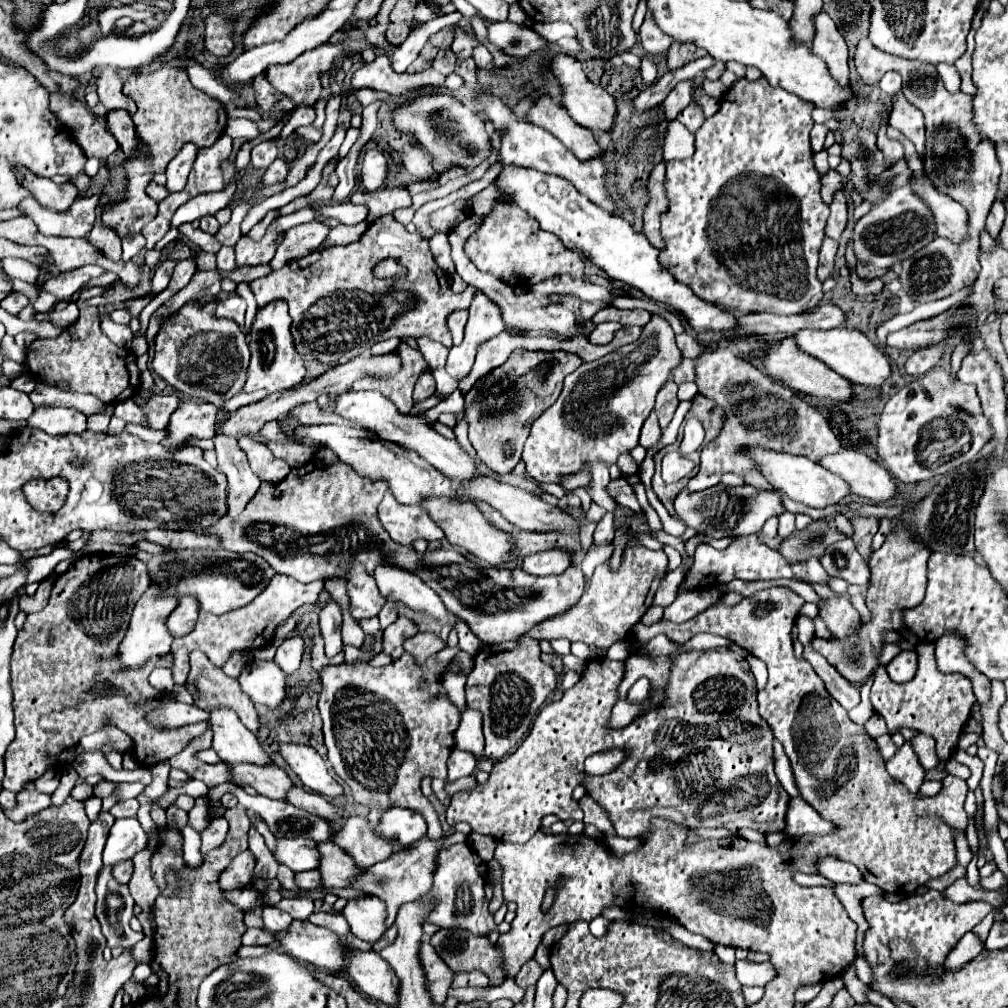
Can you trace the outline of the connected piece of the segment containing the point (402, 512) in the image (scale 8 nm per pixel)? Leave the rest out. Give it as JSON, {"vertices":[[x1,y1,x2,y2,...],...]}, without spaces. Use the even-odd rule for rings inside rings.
{"vertices":[[385,492,377,514,383,528,395,542,409,546,417,538,425,538,429,542,443,538,441,528,425,512,421,512,421,506,399,504,391,492]]}

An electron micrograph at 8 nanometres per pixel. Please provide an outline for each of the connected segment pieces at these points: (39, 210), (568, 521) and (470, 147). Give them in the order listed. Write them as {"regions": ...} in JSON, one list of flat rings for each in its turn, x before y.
{"regions":[[[93,194,81,200,75,200,75,204,65,212,43,208,33,198,23,198,15,208,23,212,25,218,31,218,39,228,39,232,45,236,85,238,89,234,89,228,93,228,95,224,101,196,103,194]],[[473,476,473,480,461,482,461,486,457,486,457,490,455,490,455,496,463,502,487,502,491,508,501,512,503,518,519,530,527,530,527,532,541,532,541,530,545,530,545,532,547,530,577,532,577,522,571,516,567,516,563,510,559,510,557,506,545,504,539,496,525,492,521,488,515,488,511,484,505,484,505,482,497,482,495,478,489,478,489,476]],[[449,92,419,94,403,106,395,108,393,126,403,134,413,134,419,140,419,146,423,146,437,164,451,164,465,170,473,170,485,160,489,160,489,156,493,154,491,138,485,130,485,122,481,120,479,112,471,110,467,104,463,104]]]}

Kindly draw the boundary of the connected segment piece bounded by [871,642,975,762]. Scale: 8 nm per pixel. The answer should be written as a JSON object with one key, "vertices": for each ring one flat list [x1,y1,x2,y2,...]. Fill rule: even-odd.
{"vertices":[[931,642,917,644,917,658,917,674,905,684,893,682,887,670,879,668,871,686,871,702,875,712,885,718,889,734,893,734,901,726,929,734,937,740,937,758,941,762,947,762,951,758,951,752,957,748,957,740,963,732,963,726,971,716,971,708,975,704,973,686,971,680,963,674,941,674,937,670]]}

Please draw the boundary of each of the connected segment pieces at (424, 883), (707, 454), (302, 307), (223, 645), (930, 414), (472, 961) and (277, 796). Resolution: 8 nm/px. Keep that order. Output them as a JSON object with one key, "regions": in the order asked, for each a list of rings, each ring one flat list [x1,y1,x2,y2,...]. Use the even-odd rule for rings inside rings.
{"regions":[[[425,836,423,840,419,840,415,844,415,848,405,850,405,852,397,852,397,856,391,856,389,860,363,870,359,876,355,876,355,880,351,882,351,888,373,894,385,902,385,906,387,906,385,926,389,928,395,922,395,916,397,916,397,910,401,904,417,900,429,890,431,874,433,874,433,860,437,858,439,850,441,850,441,840,429,840]],[[715,350,715,352,707,352,701,358,697,358,697,380,695,380,695,384,699,388,699,394,713,398,725,410,727,422,725,422,721,434,701,450,699,472,693,478,689,478,689,482,685,486,687,490,711,488,711,486,719,484,719,478,723,472,743,474,747,470,755,470,753,462,747,456,743,456,743,450,749,446,761,444,765,448,773,448,773,450,787,452,787,454,807,456,811,460,819,460,823,454,831,454,831,452,837,452,841,448,839,438,829,428,829,422,815,408,811,408,807,402,803,402,793,390,783,388,783,384,777,384,773,378,765,376,761,370,757,370,753,364,743,360,741,356,735,356,731,350]],[[381,216,377,218,361,236,361,240,345,244,345,246,331,246,331,248,319,248,317,252,295,260,287,264,285,268,271,272,263,278,257,278,249,284,249,288,255,294,257,306,267,304,269,300,283,298,289,304,289,316,293,318,291,334,295,340,295,348,299,354,309,354,319,362,329,364,341,364,347,362,367,350,375,342,387,340,391,336,397,338,429,338,435,342,441,342,443,346,451,348,451,336,447,332,445,320,453,310,470,306,475,293,475,287,468,286,461,294,453,294,449,290,449,276,435,264,429,242,425,238,419,238,417,234,407,232,407,228,397,222,393,216],[383,258,397,258,401,264,407,266,407,276,401,276,397,280,377,280,371,276,371,266,377,264,377,260]],[[275,574,269,584,265,586,265,590,245,608,237,608,231,612,225,612,221,616,215,614,199,614,197,626,189,636,177,638,171,644,171,654,173,654,173,680,175,684,185,684,187,680,187,672,189,672,189,652,195,648,201,648,201,652,207,654,207,658,215,664,215,666,223,666,225,660,229,658,229,654,233,650,247,650,247,648,259,648,265,644,265,628,269,628,269,642,273,638,273,630,277,624,281,624,283,620,287,620,293,610,297,610,301,604,307,602,317,602,319,594,323,592,323,582,309,582,309,584,301,584,297,580,293,580,291,576,285,574]],[[931,370,925,376,909,382,895,396,891,396,881,412,877,424,877,454,879,462,887,468,887,472,905,484,917,484,921,480,929,480,937,474,943,474,951,468,957,468,963,462,969,462,989,440,989,424,981,412,981,402,971,384,963,384,955,376,945,370]],[[441,928,431,936,431,946,453,972,493,972,493,986,505,980,501,954,487,936,475,936,461,928]],[[229,764,229,772,231,772,231,780,237,786,251,786,255,788,259,794,273,798,273,800,285,800,285,792,293,786,293,782,289,780,289,776,271,764]]]}

